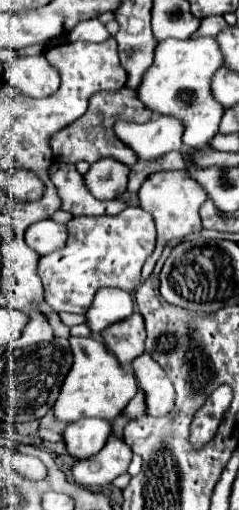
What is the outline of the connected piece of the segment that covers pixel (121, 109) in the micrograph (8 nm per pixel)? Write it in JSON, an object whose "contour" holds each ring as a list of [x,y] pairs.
{"contour":[[[123,88],[123,90],[117,90],[117,92],[97,92],[89,100],[89,108],[79,120],[71,122],[69,126],[61,128],[59,132],[55,132],[51,136],[49,144],[51,144],[51,150],[53,150],[53,158],[61,160],[61,162],[67,162],[67,164],[77,164],[81,160],[93,164],[101,158],[115,158],[115,160],[119,160],[119,162],[123,162],[125,166],[131,168],[139,158],[127,144],[117,140],[117,136],[113,132],[113,126],[119,120],[143,124],[151,116],[153,116],[153,112],[137,98],[135,90]]]}

